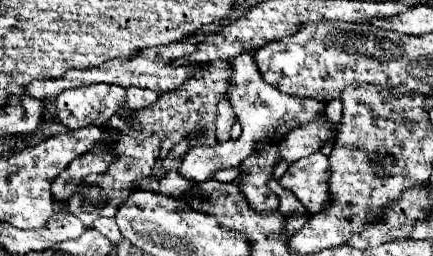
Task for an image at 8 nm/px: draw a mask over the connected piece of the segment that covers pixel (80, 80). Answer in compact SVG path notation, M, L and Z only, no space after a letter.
M187 40L169 44L169 46L163 46L163 48L147 48L147 52L139 52L139 56L133 56L131 60L107 60L107 64L101 64L99 68L71 70L71 72L67 72L67 76L63 76L59 80L37 80L37 82L27 86L27 94L35 96L39 100L45 100L45 98L59 96L65 90L91 86L91 84L99 84L99 82L117 84L117 86L125 86L125 88L139 86L139 88L149 88L153 92L165 94L165 92L171 92L171 90L179 88L185 80L191 78L191 74L195 72L195 66L187 66L187 64L173 66L173 60L177 60L181 56L187 56L187 54L193 54L193 52L195 52L195 46L189 44Z

